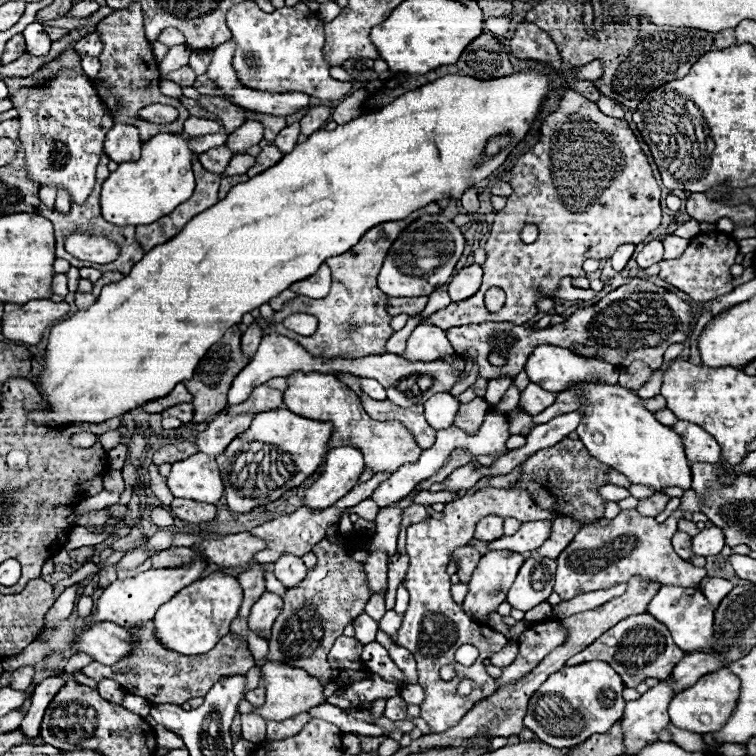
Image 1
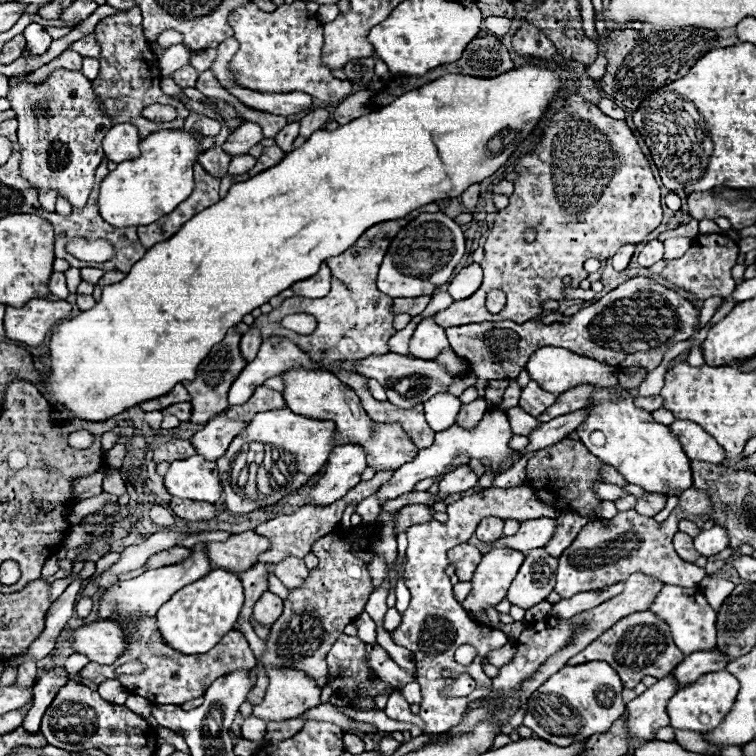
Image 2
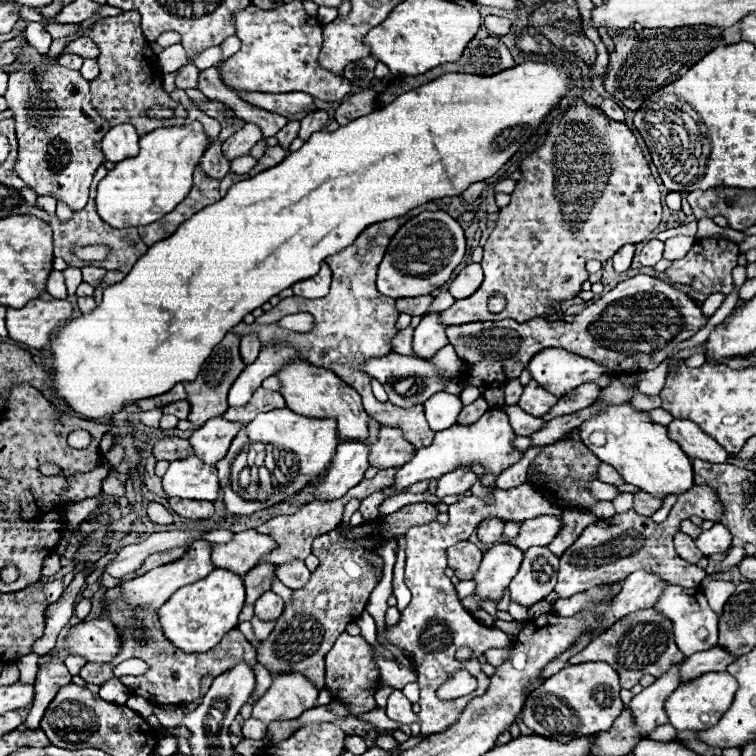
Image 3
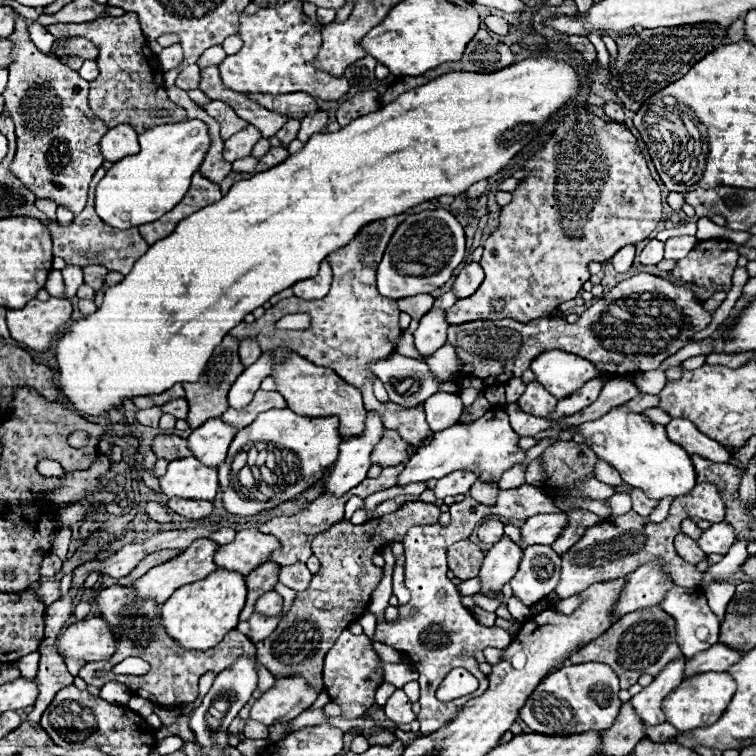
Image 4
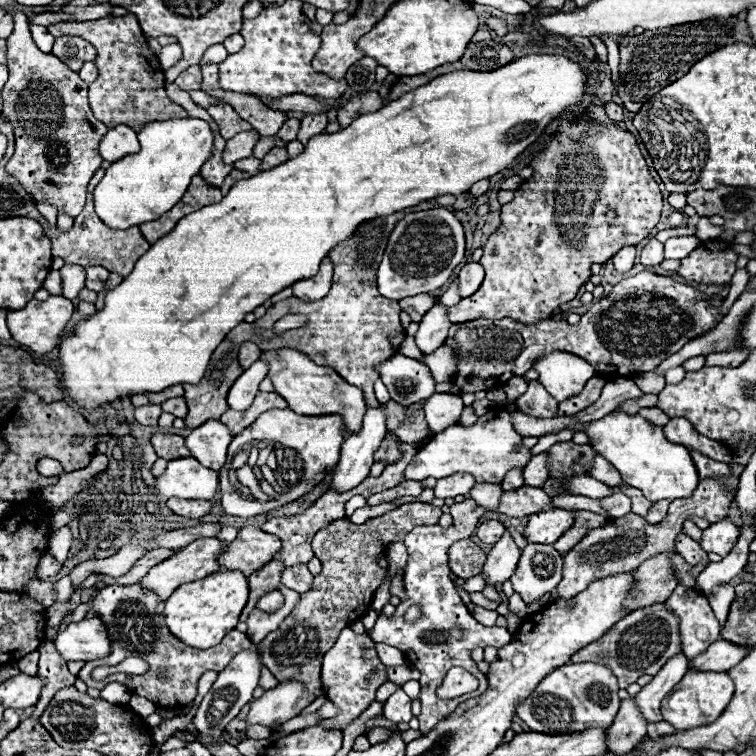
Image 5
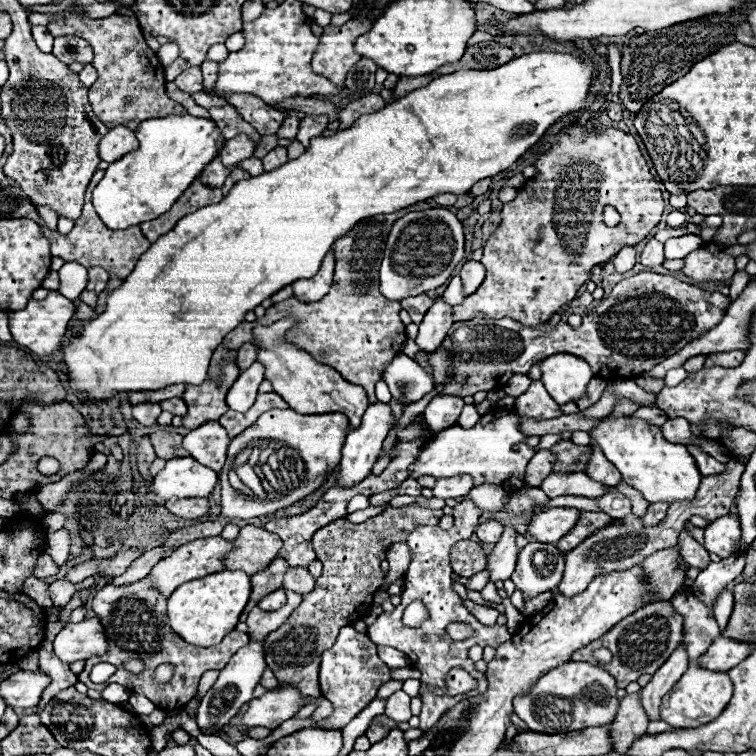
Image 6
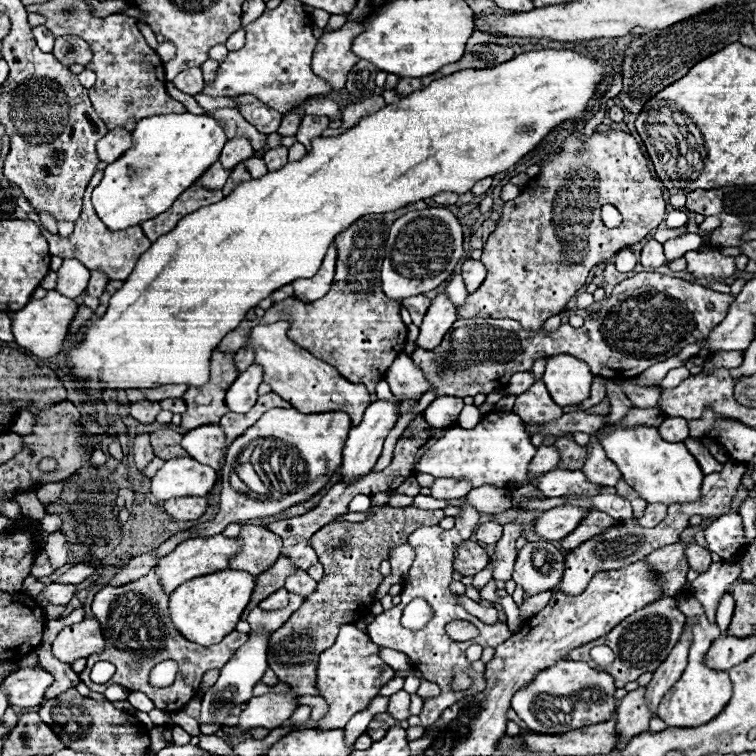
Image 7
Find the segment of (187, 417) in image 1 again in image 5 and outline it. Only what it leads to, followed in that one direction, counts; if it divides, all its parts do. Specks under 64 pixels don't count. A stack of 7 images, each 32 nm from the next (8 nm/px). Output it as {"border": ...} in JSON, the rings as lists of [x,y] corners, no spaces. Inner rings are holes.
{"border":[[[170,398],[170,400],[162,402],[160,406],[162,406],[164,412],[174,414],[176,418],[184,418],[186,416],[186,402],[184,402],[184,398]]]}

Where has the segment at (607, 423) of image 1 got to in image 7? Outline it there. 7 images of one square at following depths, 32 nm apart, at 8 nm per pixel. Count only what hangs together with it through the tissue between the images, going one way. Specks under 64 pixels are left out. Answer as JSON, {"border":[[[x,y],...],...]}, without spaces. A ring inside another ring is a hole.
{"border":[[[638,426],[630,430],[616,428],[606,438],[602,446],[608,458],[620,468],[622,478],[644,498],[648,504],[678,504],[678,502],[698,502],[702,486],[702,470],[696,458],[688,452],[682,442],[664,442],[656,428]]]}

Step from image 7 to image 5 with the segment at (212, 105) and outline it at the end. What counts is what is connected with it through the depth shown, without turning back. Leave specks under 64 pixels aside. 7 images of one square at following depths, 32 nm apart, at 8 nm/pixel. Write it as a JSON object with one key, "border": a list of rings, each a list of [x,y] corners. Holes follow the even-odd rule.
{"border":[[[202,90],[190,92],[190,96],[192,96],[192,100],[194,100],[198,106],[202,106],[202,108],[208,108],[208,106],[212,106],[212,104],[222,104],[222,100],[210,98],[210,96],[208,96],[206,92],[202,92]]]}

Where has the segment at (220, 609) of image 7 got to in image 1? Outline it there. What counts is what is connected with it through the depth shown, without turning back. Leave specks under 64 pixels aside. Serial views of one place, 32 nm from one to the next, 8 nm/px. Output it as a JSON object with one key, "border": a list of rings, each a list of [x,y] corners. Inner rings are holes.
{"border":[[[220,570],[212,572],[210,576],[200,578],[190,586],[182,588],[178,594],[174,594],[172,600],[168,600],[164,606],[158,608],[154,616],[156,636],[166,648],[174,652],[186,656],[206,654],[218,644],[220,638],[224,638],[230,632],[230,624],[238,616],[240,606],[242,606],[242,586],[238,578],[224,574]]]}

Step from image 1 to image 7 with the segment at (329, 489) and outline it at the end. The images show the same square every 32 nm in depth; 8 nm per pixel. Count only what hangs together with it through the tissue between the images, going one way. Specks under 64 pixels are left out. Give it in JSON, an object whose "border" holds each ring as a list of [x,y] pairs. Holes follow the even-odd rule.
{"border":[[[392,398],[392,400],[376,400],[376,402],[372,402],[366,408],[360,426],[354,426],[350,430],[350,434],[348,434],[348,440],[346,440],[346,446],[344,446],[344,454],[342,454],[342,468],[340,468],[342,480],[360,478],[360,476],[368,474],[374,468],[376,460],[382,454],[384,440],[386,440],[388,432],[394,428],[396,420],[398,420],[398,400],[396,398]]]}

